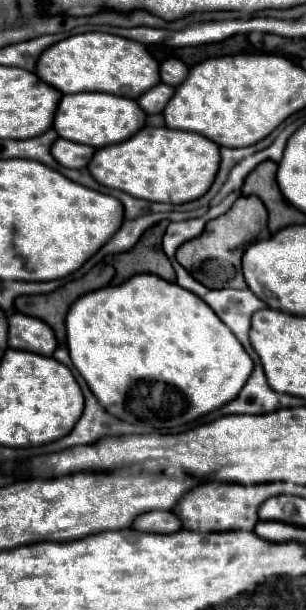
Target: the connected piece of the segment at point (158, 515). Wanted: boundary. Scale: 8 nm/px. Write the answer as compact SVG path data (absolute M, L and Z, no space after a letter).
M153 510L153 512L147 512L147 514L139 516L139 518L133 522L133 528L135 528L135 530L141 530L141 532L171 534L171 532L181 530L181 518L179 518L177 514L173 514L171 510L167 510L167 512Z

